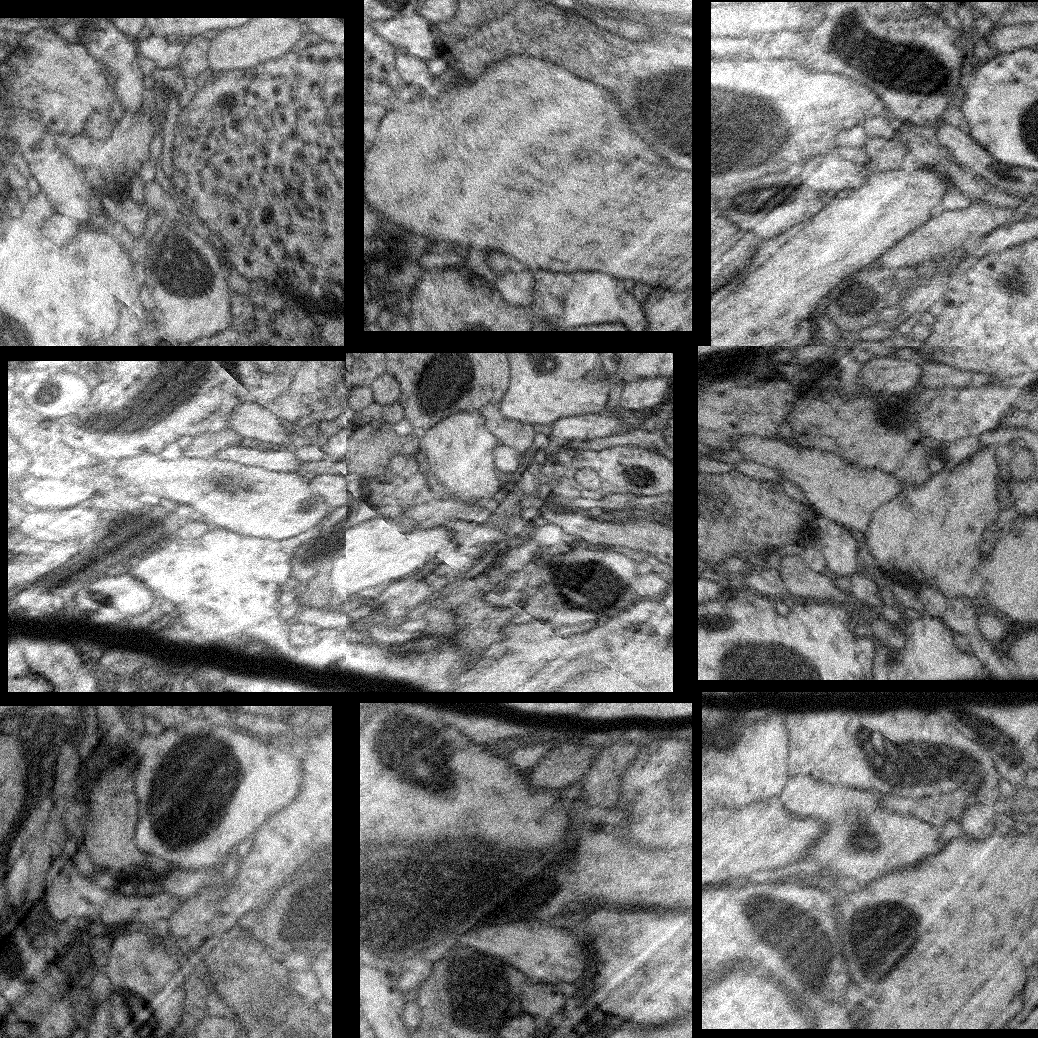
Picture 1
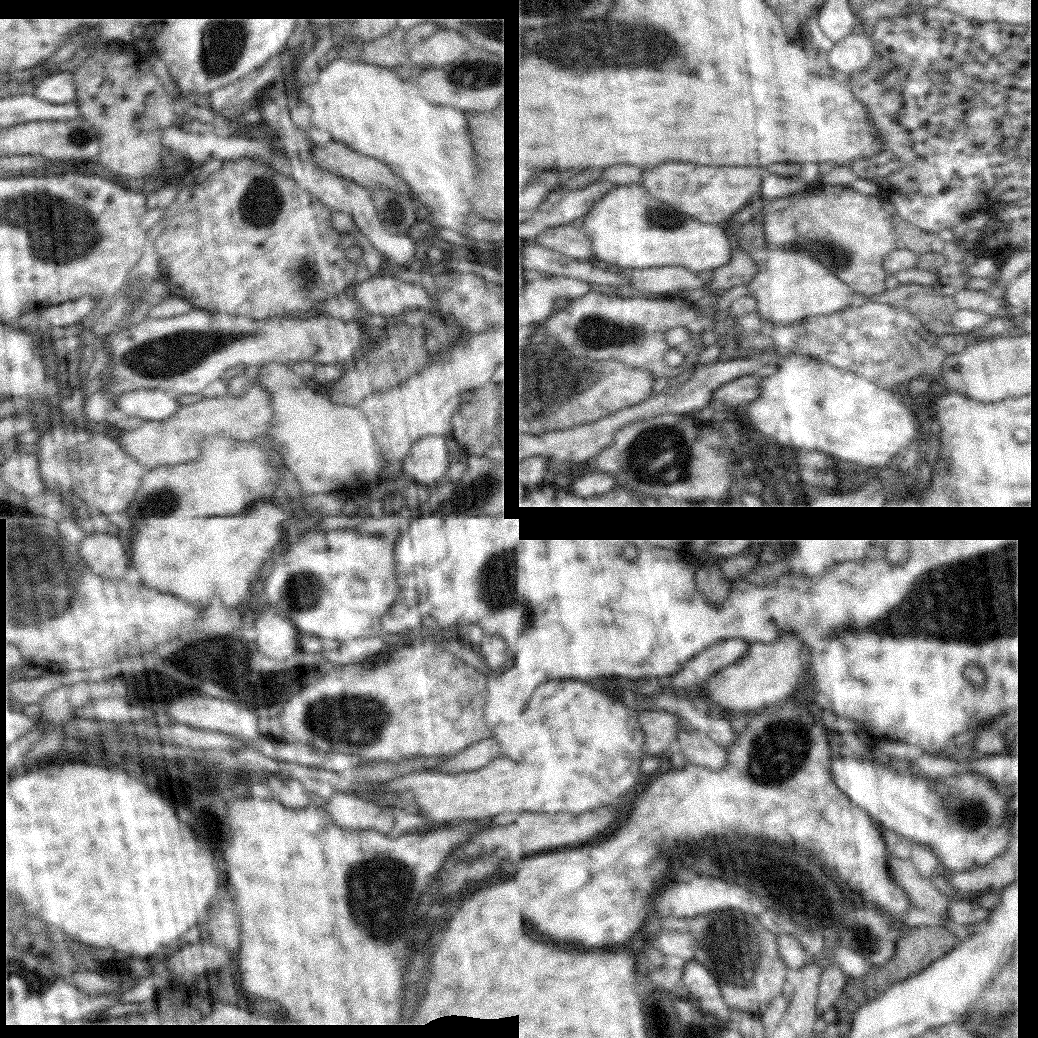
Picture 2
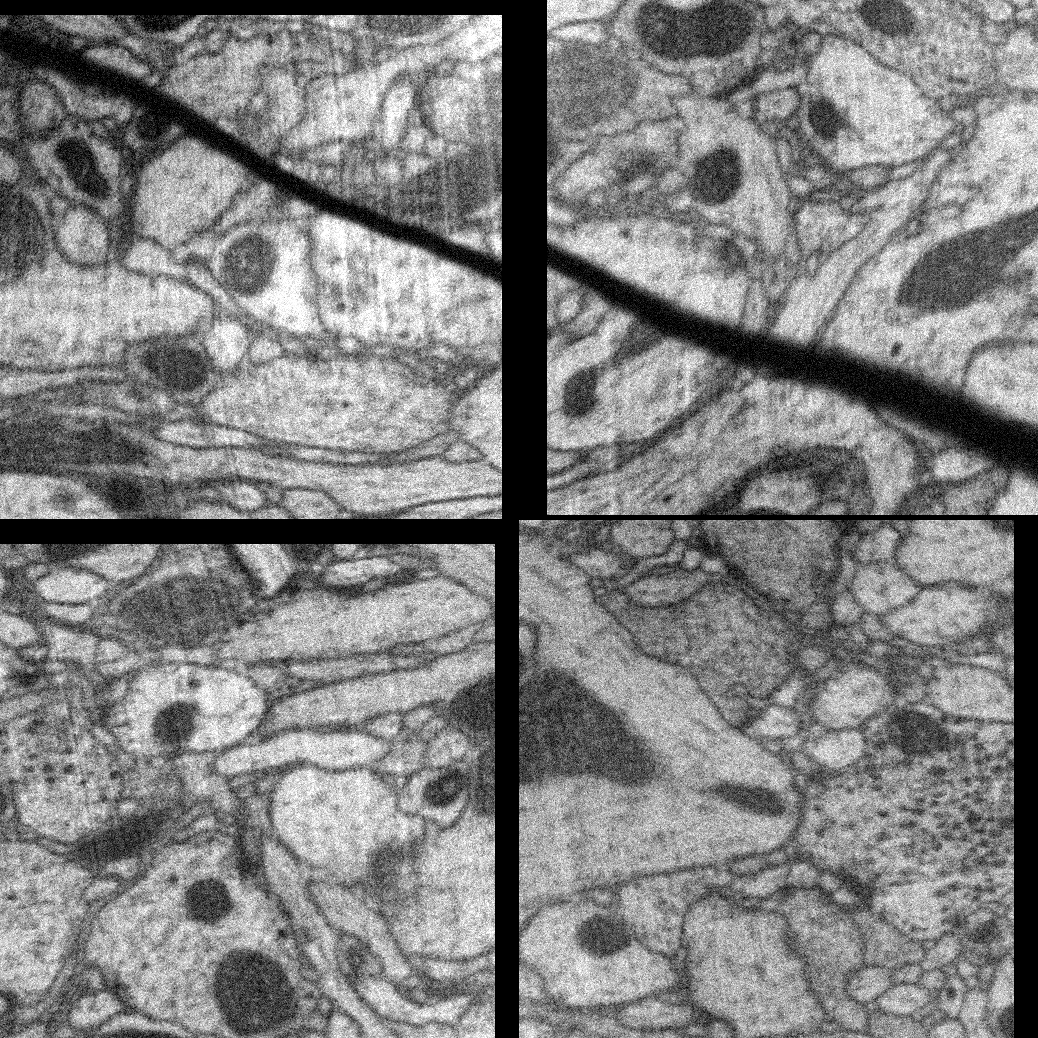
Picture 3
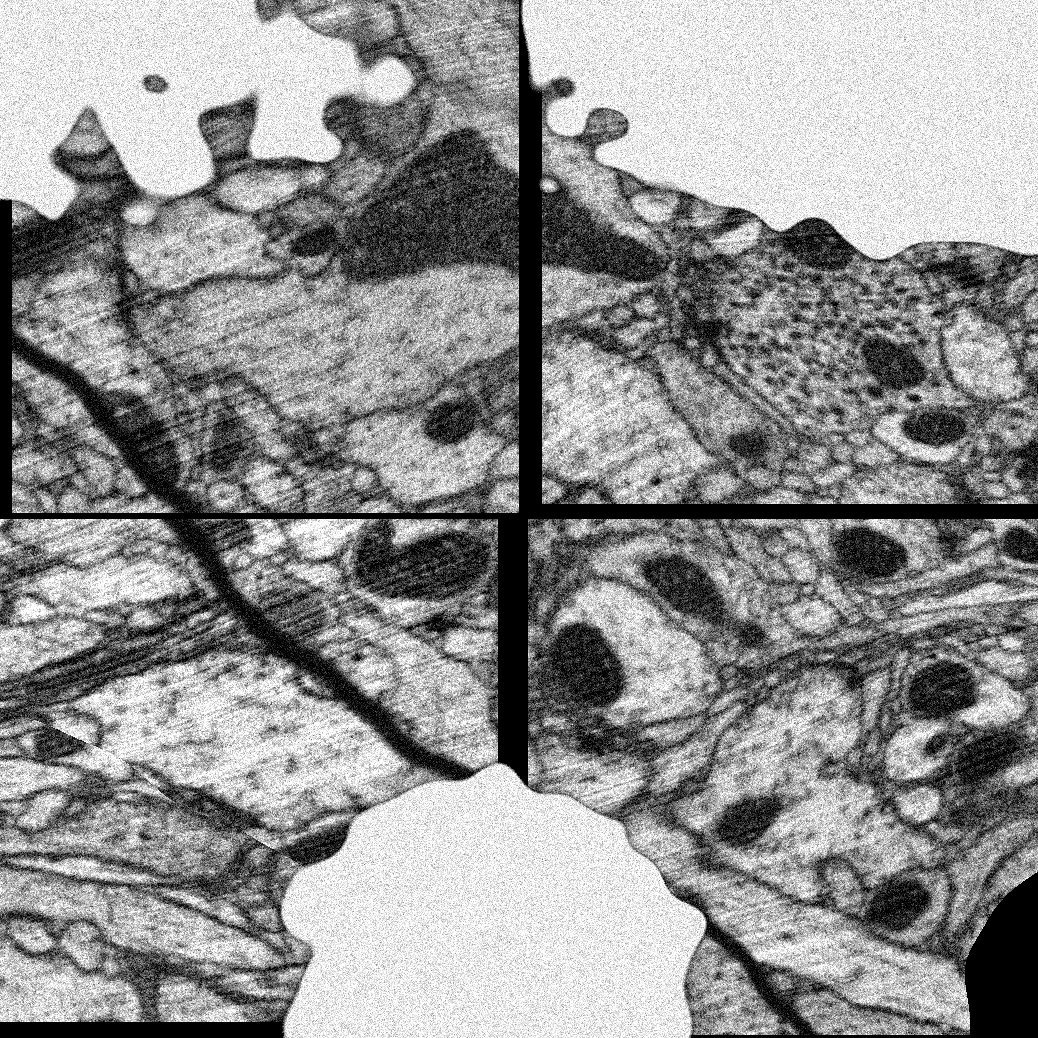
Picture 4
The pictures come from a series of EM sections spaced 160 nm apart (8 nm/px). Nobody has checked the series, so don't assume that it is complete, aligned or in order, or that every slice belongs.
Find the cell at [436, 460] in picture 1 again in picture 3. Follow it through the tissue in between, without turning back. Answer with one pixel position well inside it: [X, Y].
[739, 971]

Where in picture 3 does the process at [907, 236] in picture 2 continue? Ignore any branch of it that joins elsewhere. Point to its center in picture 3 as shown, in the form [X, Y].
[884, 948]

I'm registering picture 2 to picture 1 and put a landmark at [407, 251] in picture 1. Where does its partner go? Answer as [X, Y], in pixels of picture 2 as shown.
[882, 185]

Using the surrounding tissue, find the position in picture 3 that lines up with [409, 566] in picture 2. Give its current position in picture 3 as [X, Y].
[358, 251]

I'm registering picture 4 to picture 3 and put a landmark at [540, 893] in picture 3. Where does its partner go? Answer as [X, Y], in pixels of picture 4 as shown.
[405, 384]

